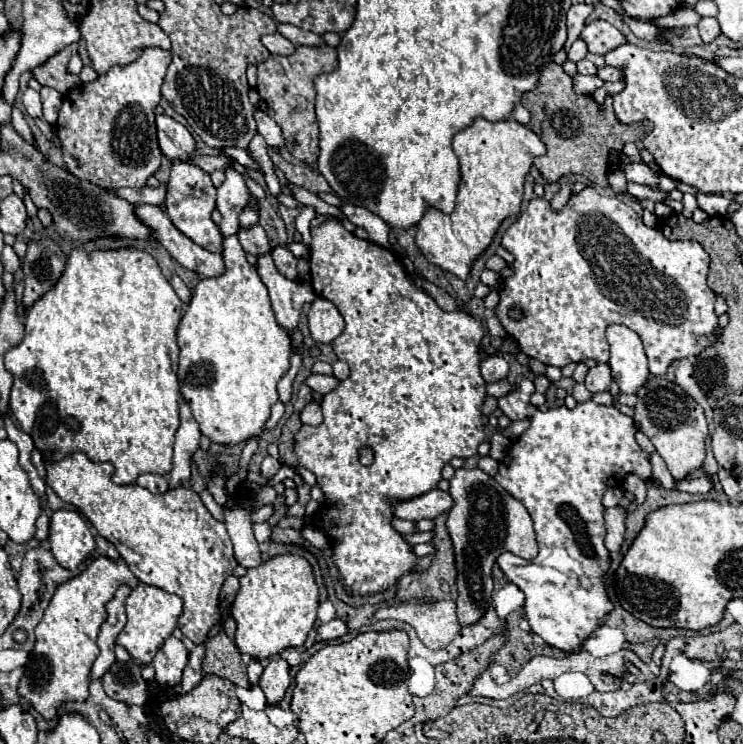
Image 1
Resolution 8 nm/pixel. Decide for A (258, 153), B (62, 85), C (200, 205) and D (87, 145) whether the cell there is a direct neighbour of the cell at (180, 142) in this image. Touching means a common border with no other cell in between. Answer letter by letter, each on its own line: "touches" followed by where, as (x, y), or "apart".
A: apart
B: apart
C: touches (180, 159)
D: touches (157, 137)

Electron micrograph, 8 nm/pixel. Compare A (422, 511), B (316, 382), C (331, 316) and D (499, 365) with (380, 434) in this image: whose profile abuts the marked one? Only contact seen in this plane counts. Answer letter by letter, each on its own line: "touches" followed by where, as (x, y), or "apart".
A: touches (407, 499)
B: touches (333, 389)
C: touches (338, 311)
D: touches (480, 371)

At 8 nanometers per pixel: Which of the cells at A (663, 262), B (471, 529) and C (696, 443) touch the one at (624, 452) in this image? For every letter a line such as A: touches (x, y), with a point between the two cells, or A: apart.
A: apart
B: touches (532, 523)
C: touches (634, 422)

